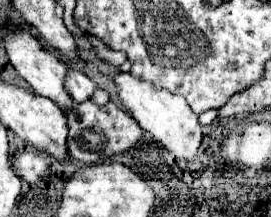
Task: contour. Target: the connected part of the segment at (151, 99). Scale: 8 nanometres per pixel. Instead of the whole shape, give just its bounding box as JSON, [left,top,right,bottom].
[115,73,203,161]

